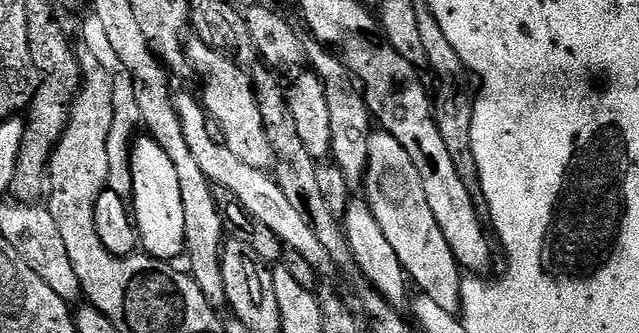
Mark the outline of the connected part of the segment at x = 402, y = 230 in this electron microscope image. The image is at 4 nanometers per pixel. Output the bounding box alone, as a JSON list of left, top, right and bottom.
[364,132,463,314]

